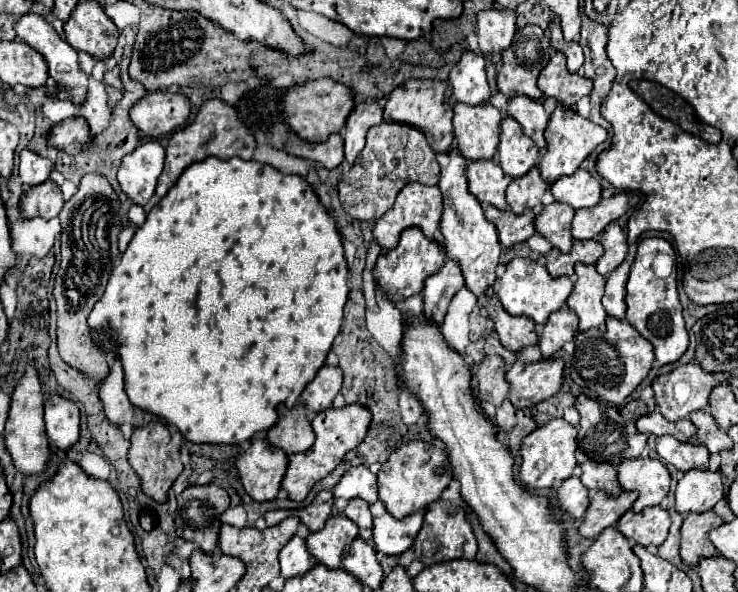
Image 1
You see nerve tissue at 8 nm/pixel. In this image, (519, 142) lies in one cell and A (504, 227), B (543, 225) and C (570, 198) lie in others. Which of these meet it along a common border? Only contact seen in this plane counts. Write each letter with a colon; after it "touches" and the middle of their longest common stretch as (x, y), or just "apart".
A: apart
B: apart
C: apart

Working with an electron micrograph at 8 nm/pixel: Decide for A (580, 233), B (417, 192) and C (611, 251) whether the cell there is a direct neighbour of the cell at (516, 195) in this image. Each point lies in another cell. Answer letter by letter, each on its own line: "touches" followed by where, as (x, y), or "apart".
A: apart
B: apart
C: apart

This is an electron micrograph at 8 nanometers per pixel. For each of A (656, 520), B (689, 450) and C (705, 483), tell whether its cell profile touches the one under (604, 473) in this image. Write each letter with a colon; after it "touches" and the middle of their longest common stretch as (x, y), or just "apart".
A: apart
B: apart
C: apart

